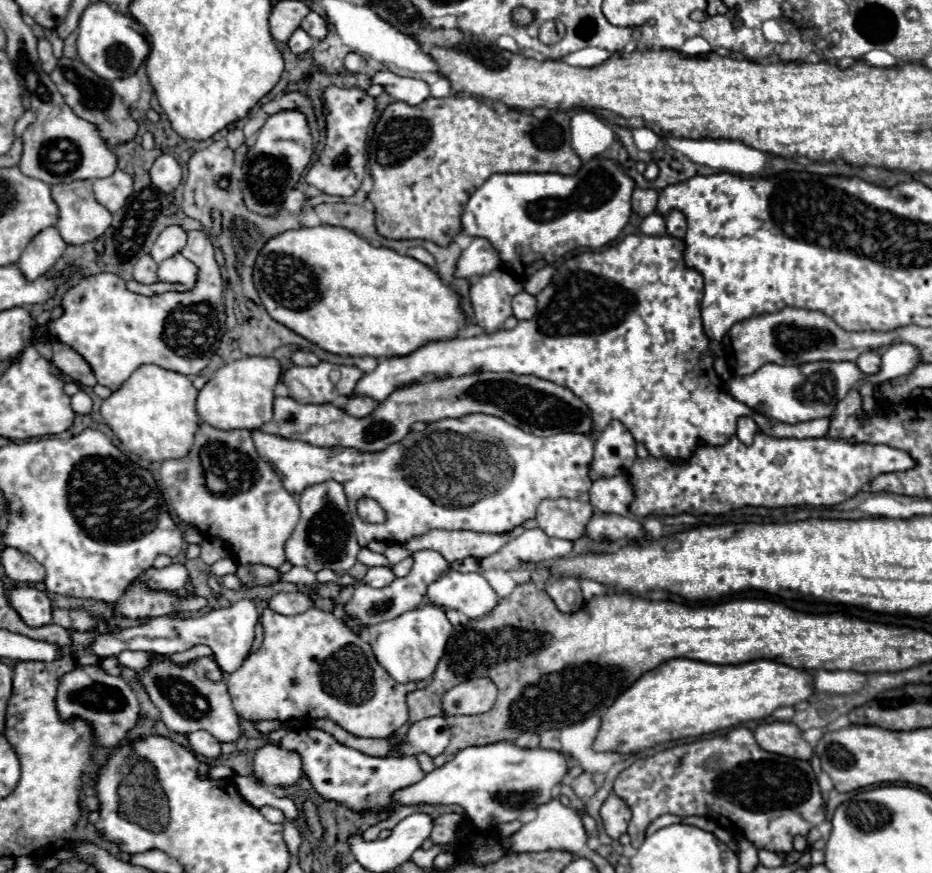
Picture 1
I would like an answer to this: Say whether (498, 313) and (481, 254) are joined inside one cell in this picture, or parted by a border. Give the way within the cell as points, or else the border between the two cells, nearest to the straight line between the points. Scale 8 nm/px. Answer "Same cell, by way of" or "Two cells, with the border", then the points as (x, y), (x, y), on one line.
Two cells, with the border (471, 281), (480, 278), (482, 275), (488, 275), (488, 273), (492, 273), (492, 271), (501, 268)

